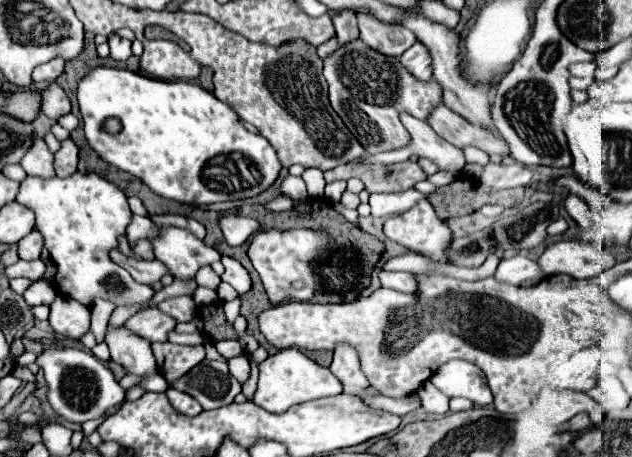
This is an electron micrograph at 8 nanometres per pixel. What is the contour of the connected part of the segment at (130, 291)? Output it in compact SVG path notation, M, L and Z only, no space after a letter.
M72 174L68 178L32 178L28 176L18 190L16 200L36 214L36 228L42 232L46 248L50 252L50 258L58 266L58 274L54 278L54 284L64 296L70 296L78 300L80 304L92 306L94 298L100 296L104 300L112 300L116 306L122 304L142 304L148 302L154 296L154 290L150 286L138 284L122 266L112 262L110 250L118 248L118 240L126 234L126 228L132 220L132 210L128 206L126 194L114 186L112 182L100 178L98 174Z

